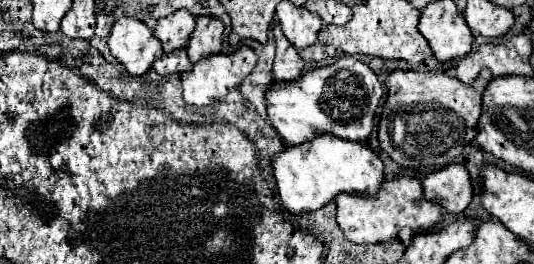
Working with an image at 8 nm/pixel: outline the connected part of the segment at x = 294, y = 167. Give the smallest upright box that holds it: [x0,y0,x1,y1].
[270,133,384,213]

